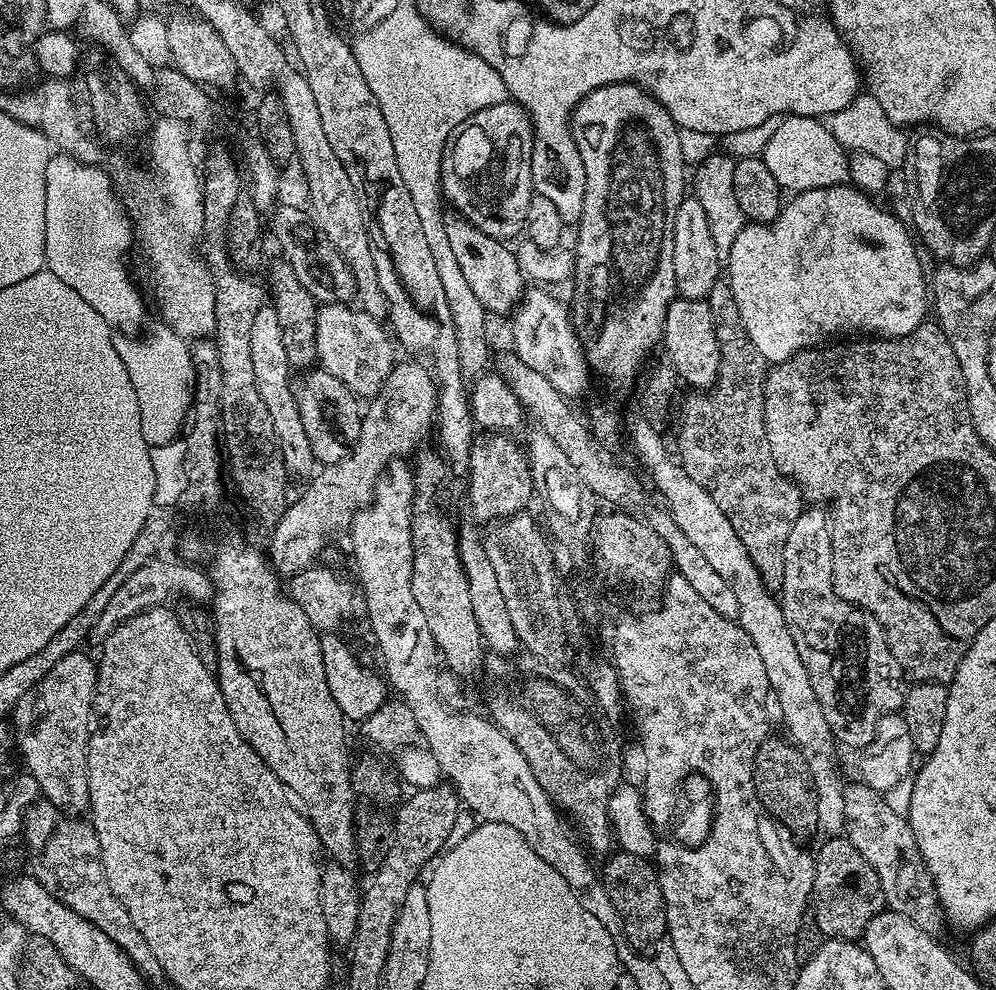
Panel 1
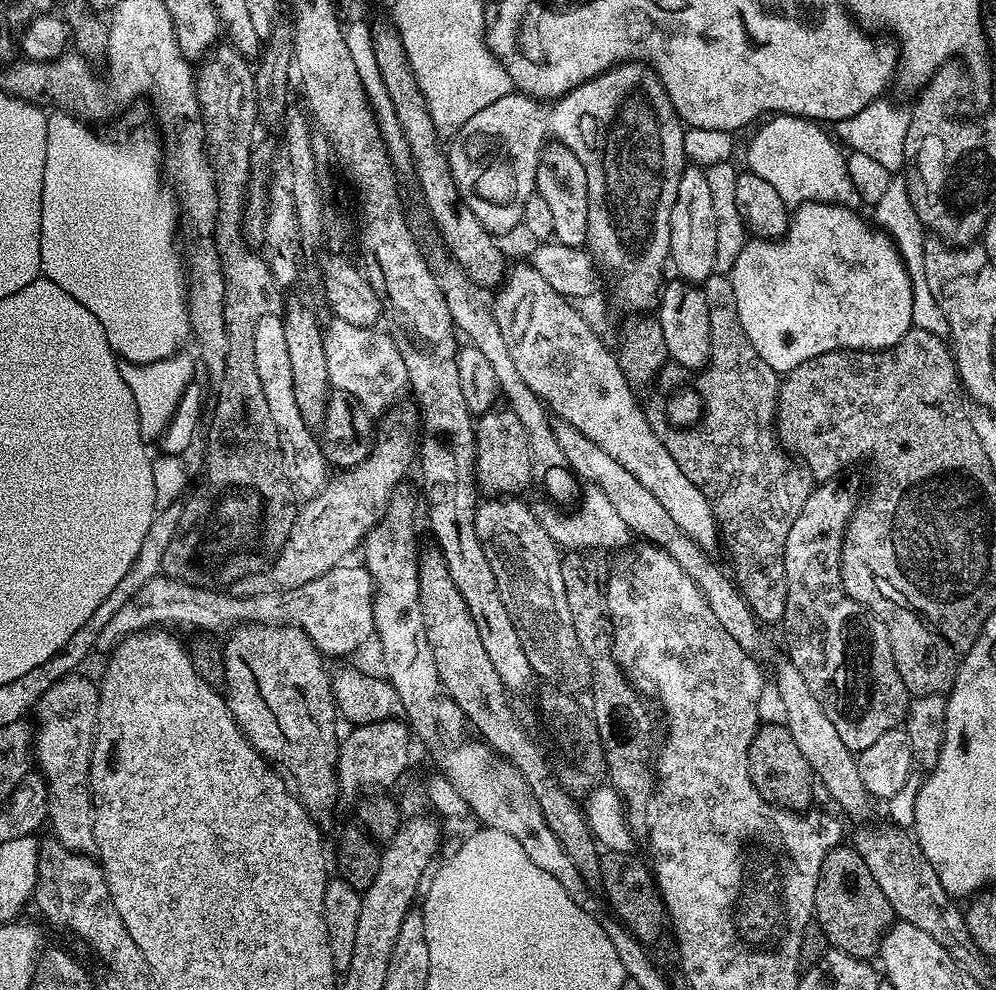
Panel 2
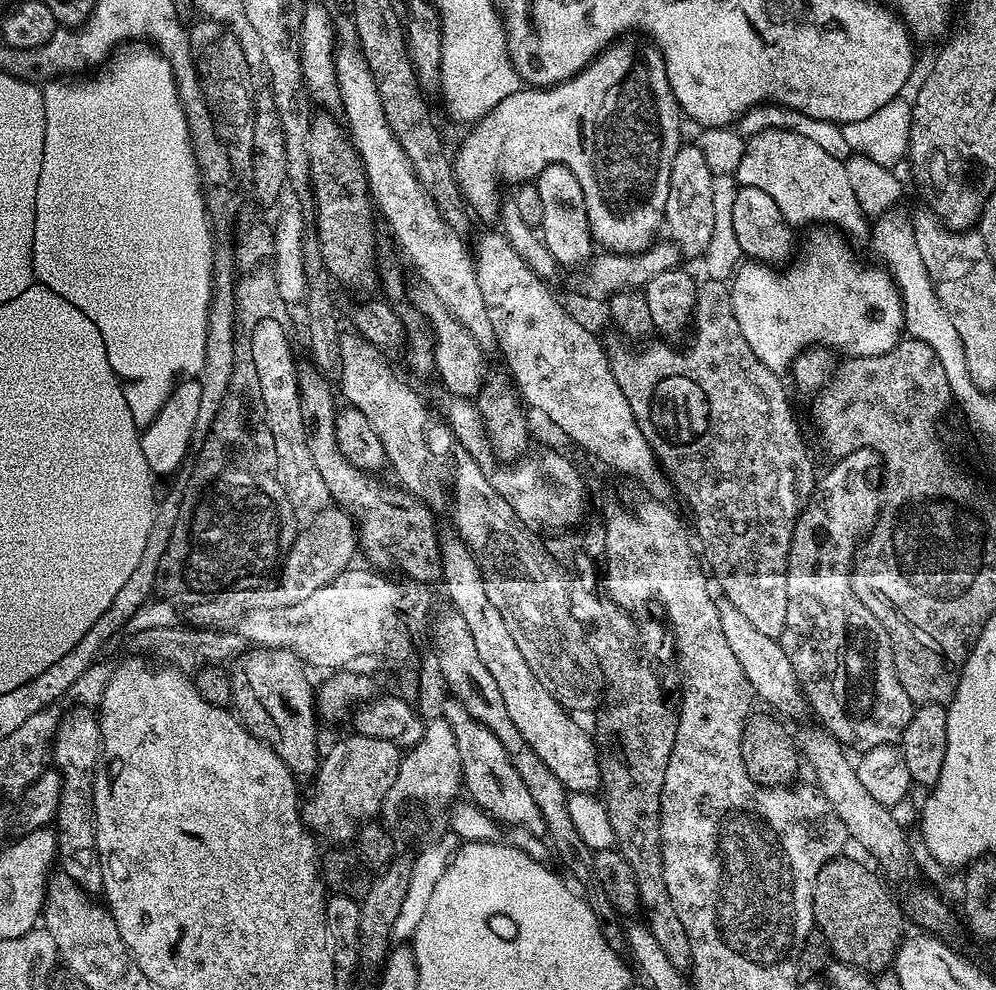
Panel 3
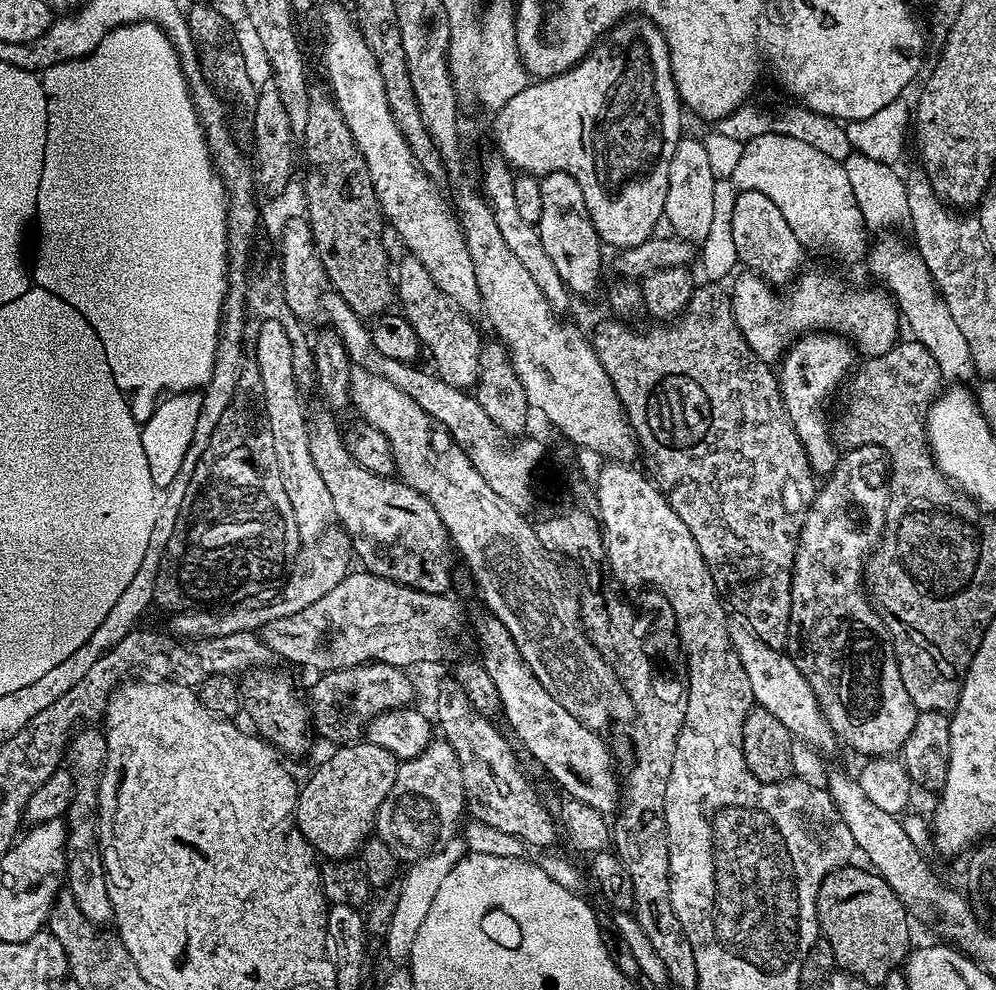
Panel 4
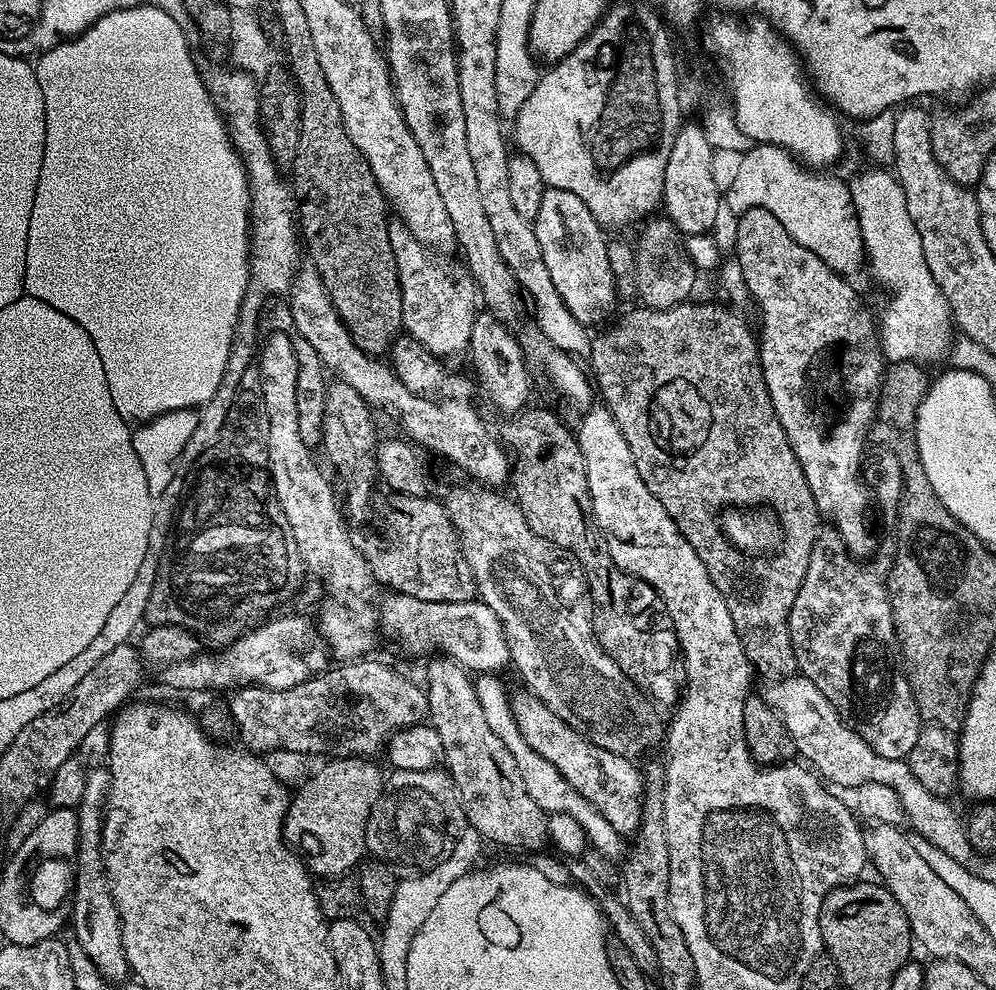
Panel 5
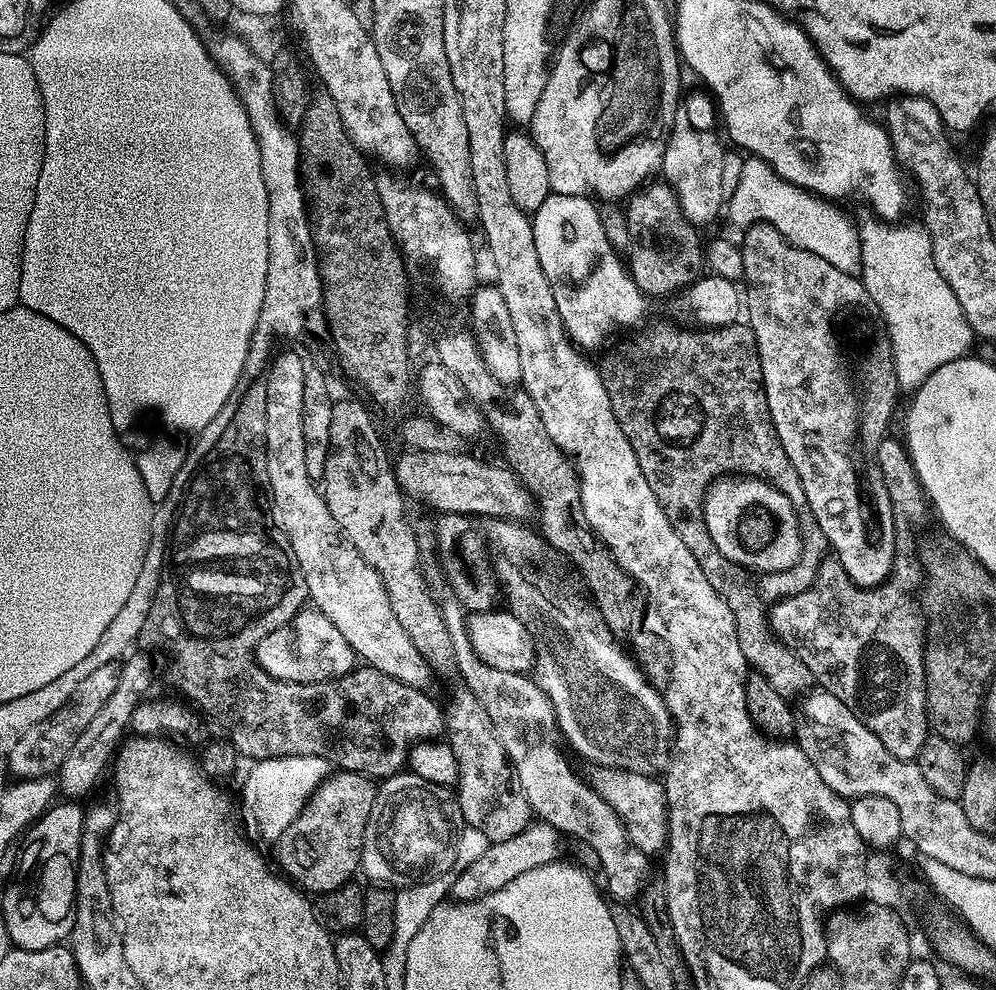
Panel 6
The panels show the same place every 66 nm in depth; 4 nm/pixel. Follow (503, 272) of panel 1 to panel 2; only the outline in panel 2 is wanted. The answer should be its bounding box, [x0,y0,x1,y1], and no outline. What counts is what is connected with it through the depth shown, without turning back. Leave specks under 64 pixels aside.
[372,22,504,286]

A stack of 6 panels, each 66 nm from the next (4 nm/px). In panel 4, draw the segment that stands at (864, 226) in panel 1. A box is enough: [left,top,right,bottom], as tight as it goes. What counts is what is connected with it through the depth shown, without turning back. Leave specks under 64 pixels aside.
[730,270,902,366]

